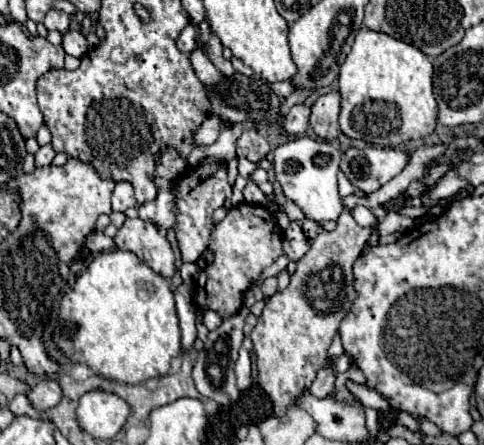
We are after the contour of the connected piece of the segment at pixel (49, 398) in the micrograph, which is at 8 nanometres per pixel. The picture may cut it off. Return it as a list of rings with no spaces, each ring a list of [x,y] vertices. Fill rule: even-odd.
[[[42,379],[34,387],[30,387],[30,391],[28,391],[30,403],[40,413],[44,413],[52,405],[56,405],[60,401],[60,397],[62,397],[62,391],[60,391],[58,383],[52,381],[52,379]]]

